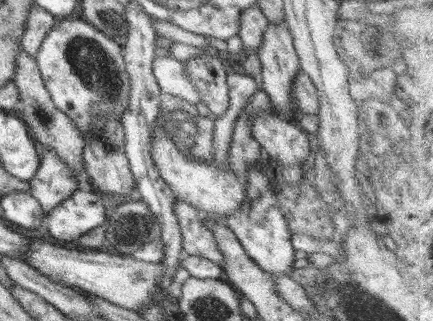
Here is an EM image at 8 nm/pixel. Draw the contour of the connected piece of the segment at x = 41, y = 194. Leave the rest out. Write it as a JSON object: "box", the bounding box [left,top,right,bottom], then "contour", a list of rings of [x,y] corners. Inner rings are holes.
{"box":[28,145,79,214],"contour":[[[37,145],[36,151],[40,162],[38,170],[28,182],[31,188],[29,193],[49,214],[53,207],[59,206],[79,186],[74,175],[64,168],[55,152],[43,149],[40,145]]]}

